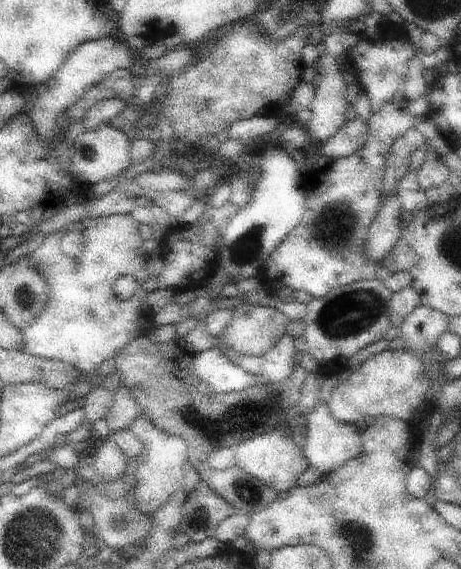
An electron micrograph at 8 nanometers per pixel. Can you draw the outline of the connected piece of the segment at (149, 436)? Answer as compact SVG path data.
M143 414L137 418L137 422L131 426L133 434L145 444L145 460L143 464L137 466L137 472L135 472L135 494L133 494L133 500L135 500L135 508L143 514L143 516L149 516L153 520L153 514L165 506L165 502L177 492L177 488L183 488L183 464L189 462L189 452L187 452L187 446L185 442L179 438L179 436L171 436L171 434L165 434L161 430L157 430Z

